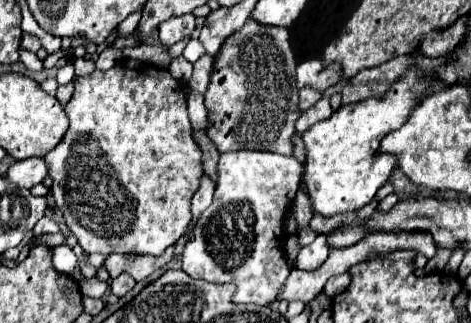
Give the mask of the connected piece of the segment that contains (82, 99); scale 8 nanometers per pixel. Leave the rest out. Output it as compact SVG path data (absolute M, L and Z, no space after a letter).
M133 61L133 69L129 65L115 65L109 71L93 71L87 77L75 79L75 93L71 101L65 105L65 113L69 117L69 129L61 143L49 151L43 161L47 163L49 175L53 177L51 193L55 197L55 205L63 211L65 223L69 225L71 233L77 237L77 243L87 253L101 253L101 255L113 255L113 253L135 253L135 255L161 255L169 245L173 245L191 225L193 213L191 213L191 199L195 193L195 187L199 187L199 175L203 173L203 151L197 147L193 139L193 131L187 117L187 87L185 83L171 77L171 73L163 67L153 67L147 63Z

